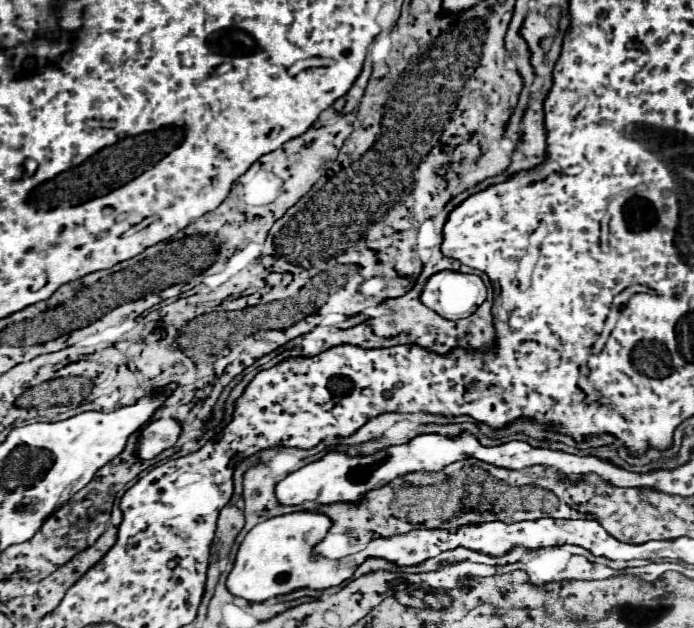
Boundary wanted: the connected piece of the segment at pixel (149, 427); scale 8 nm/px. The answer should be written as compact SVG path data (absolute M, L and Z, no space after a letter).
M174 418L152 420L150 424L146 424L142 428L142 432L138 436L134 456L140 458L140 460L156 458L160 452L164 452L164 450L174 446L174 442L178 440L180 432L182 432L182 426Z

